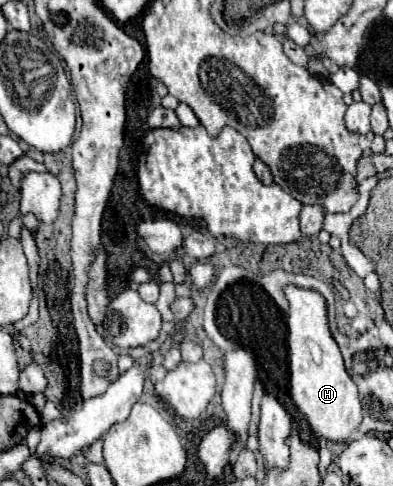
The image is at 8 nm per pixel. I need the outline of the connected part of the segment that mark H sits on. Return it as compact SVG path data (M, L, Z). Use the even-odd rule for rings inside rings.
M284 287L290 301L288 313L288 355L292 400L306 417L310 433L316 439L348 443L350 435L362 423L362 405L350 375L346 373L340 349L328 331L324 297L310 289Z

